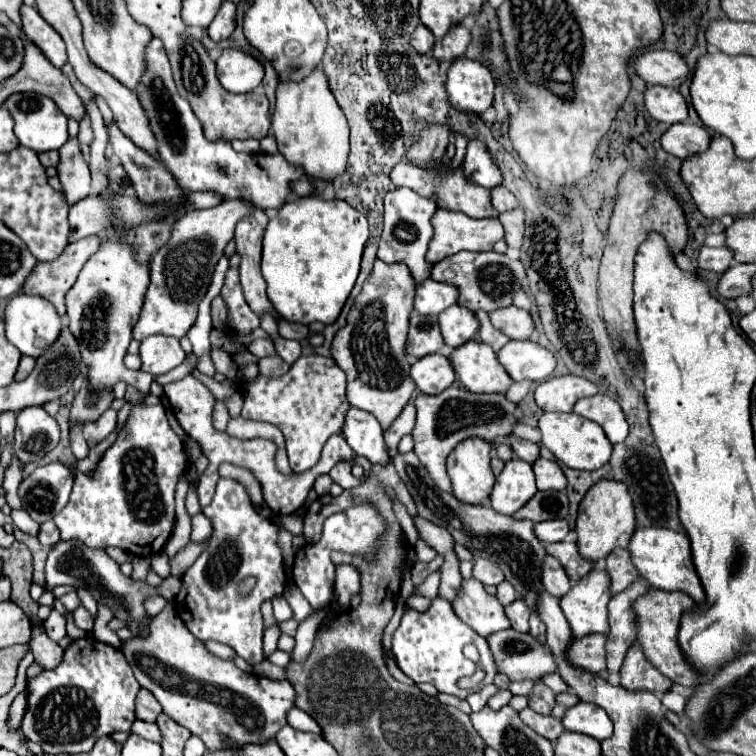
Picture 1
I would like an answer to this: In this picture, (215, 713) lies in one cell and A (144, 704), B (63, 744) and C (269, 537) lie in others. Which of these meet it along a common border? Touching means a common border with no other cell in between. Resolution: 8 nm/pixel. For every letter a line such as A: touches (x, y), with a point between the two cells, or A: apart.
A: touches (154, 696)
B: touches (130, 667)
C: touches (185, 625)

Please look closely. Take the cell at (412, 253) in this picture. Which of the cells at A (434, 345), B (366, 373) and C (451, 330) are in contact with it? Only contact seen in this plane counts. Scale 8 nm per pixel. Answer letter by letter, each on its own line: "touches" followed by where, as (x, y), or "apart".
A: apart
B: touches (400, 262)
C: apart

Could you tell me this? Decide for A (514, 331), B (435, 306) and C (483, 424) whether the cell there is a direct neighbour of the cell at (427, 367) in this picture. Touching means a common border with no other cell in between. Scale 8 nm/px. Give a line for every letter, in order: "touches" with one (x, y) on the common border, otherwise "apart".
A: apart
B: apart
C: touches (438, 392)

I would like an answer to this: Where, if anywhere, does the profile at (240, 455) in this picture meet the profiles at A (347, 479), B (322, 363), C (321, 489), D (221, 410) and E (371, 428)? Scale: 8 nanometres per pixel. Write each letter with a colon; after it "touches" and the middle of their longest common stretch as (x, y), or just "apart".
A: touches (340, 462)
B: touches (319, 456)
C: touches (317, 477)
D: touches (212, 418)
E: touches (347, 443)

